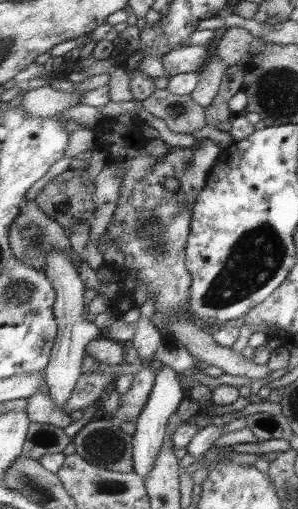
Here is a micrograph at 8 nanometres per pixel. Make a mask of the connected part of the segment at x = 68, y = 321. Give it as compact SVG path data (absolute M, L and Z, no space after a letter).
M54 248L46 258L44 270L55 292L53 313L58 324L57 341L54 345L53 355L47 369L44 371L45 383L49 387L49 397L53 399L55 407L63 411L63 405L69 401L69 397L73 395L73 389L75 389L79 378L82 377L81 368L87 346L102 337L103 332L95 326L94 322L88 322L82 316L83 293L86 288L77 272L77 266L74 265L73 259L70 258L70 254L66 254L66 250L61 252Z

